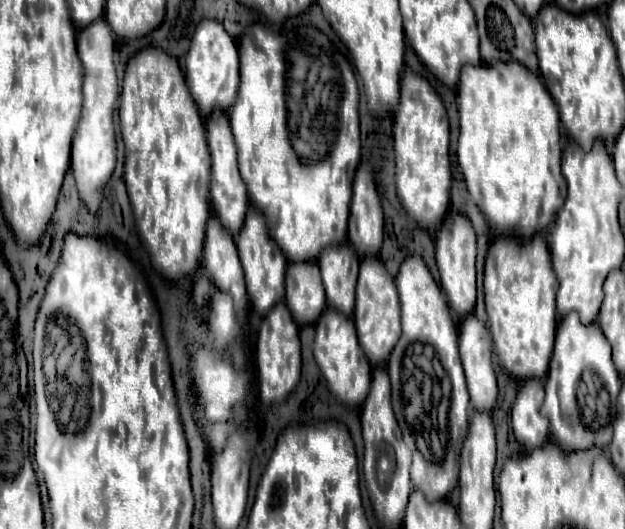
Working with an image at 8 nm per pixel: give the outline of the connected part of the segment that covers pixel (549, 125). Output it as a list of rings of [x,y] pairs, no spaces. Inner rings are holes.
[[[517,61],[465,65],[457,103],[461,121],[459,167],[489,225],[517,237],[545,233],[565,203],[565,179],[561,175],[559,113],[541,79]]]

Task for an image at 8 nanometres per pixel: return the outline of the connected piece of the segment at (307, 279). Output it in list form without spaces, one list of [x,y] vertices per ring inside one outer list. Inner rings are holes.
[[[313,261],[289,263],[285,287],[287,287],[285,303],[289,305],[293,319],[299,325],[315,323],[327,305],[317,265]]]

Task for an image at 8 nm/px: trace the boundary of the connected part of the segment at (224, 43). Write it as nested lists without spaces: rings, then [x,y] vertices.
[[[203,19],[197,25],[185,59],[185,75],[189,91],[203,115],[209,115],[213,109],[229,109],[233,105],[239,85],[237,43],[217,19]]]

